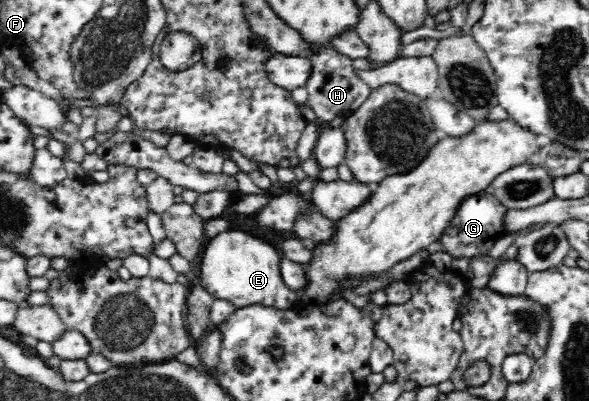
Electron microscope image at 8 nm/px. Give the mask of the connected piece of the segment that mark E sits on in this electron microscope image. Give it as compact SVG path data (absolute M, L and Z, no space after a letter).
M236 229L216 234L206 245L200 266L202 289L215 299L229 300L239 309L250 305L262 305L286 310L299 301L298 292L282 281L278 250L264 240Z

